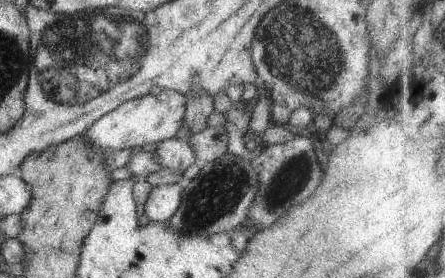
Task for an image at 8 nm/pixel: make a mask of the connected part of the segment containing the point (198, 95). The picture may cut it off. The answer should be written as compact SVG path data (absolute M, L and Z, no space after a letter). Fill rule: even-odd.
M194 88L185 96L183 124L188 127L189 136L206 127L206 119L212 114L212 96L204 89Z

